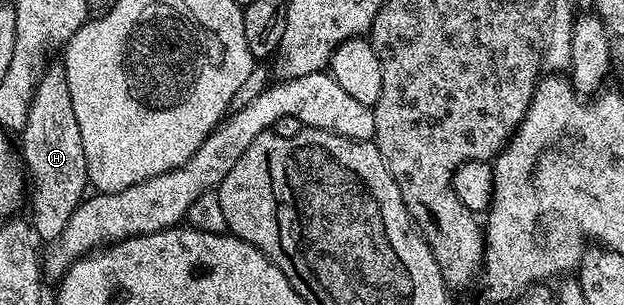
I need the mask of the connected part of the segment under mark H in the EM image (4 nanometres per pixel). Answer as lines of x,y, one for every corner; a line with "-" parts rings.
49,62
40,75
30,101
26,125
18,135
18,151
30,180
30,191
32,187
30,222
35,238
51,241
66,229
74,209
84,202
90,187
86,153
82,149
82,129
78,129
78,117
74,117
63,62

